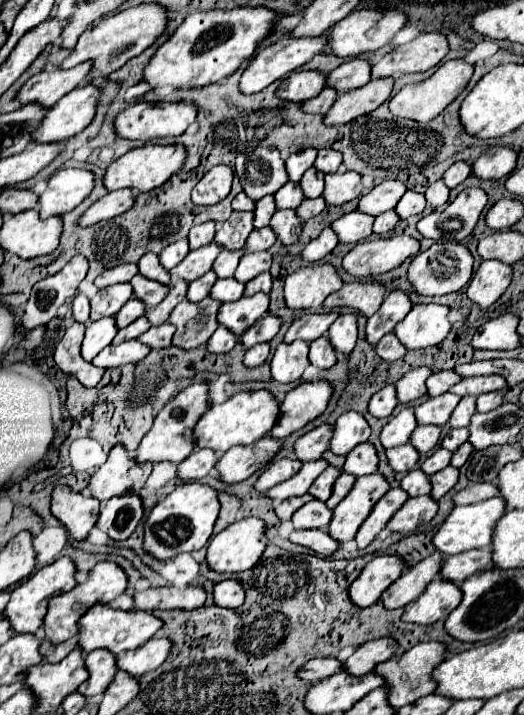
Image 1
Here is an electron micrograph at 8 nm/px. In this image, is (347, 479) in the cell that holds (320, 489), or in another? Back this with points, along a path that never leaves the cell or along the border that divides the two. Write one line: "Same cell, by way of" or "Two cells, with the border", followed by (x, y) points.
Two cells, with the border (325, 502), (329, 498), (329, 495), (332, 493), (332, 488), (335, 486), (336, 478), (340, 477), (341, 471)

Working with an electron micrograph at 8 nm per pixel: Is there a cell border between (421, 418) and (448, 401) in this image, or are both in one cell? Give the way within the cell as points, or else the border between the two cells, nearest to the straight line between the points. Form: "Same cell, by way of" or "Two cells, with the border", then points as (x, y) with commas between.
Same cell, by way of (425, 409)

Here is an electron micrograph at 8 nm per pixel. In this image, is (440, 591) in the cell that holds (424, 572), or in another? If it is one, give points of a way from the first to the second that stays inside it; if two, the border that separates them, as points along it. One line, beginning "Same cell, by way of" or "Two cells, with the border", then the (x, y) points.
Two cells, with the border (403, 609), (408, 604), (414, 602), (414, 600), (417, 600), (426, 590), (426, 586), (434, 578), (439, 577)

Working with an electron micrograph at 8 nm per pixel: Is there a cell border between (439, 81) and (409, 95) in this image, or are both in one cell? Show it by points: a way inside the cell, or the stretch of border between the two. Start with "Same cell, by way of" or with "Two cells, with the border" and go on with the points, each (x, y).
Same cell, by way of (424, 98)

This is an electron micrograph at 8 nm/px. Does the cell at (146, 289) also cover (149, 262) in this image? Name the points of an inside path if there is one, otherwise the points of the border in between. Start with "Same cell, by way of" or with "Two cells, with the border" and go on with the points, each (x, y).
Two cells, with the border (139, 273), (144, 278), (149, 278), (150, 280), (154, 280), (154, 282), (159, 282), (164, 286), (171, 287)

